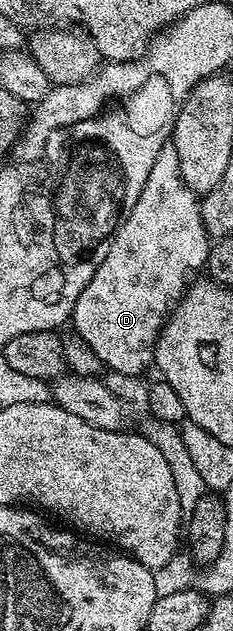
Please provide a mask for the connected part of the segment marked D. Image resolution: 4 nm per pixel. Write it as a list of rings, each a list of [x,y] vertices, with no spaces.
[[[166,144],[159,156],[155,156],[155,164],[151,164],[147,184],[143,184],[143,192],[139,192],[135,208],[131,208],[124,224],[115,232],[111,248],[107,248],[107,256],[103,256],[103,264],[99,264],[95,276],[91,276],[87,288],[83,288],[83,292],[79,292],[79,300],[75,300],[72,333],[81,337],[87,348],[99,356],[102,367],[112,373],[144,375],[144,370],[154,365],[153,348],[165,326],[165,319],[185,294],[194,277],[192,274],[203,269],[208,258],[211,258],[211,239],[201,219],[198,195],[185,187],[175,148]]]

